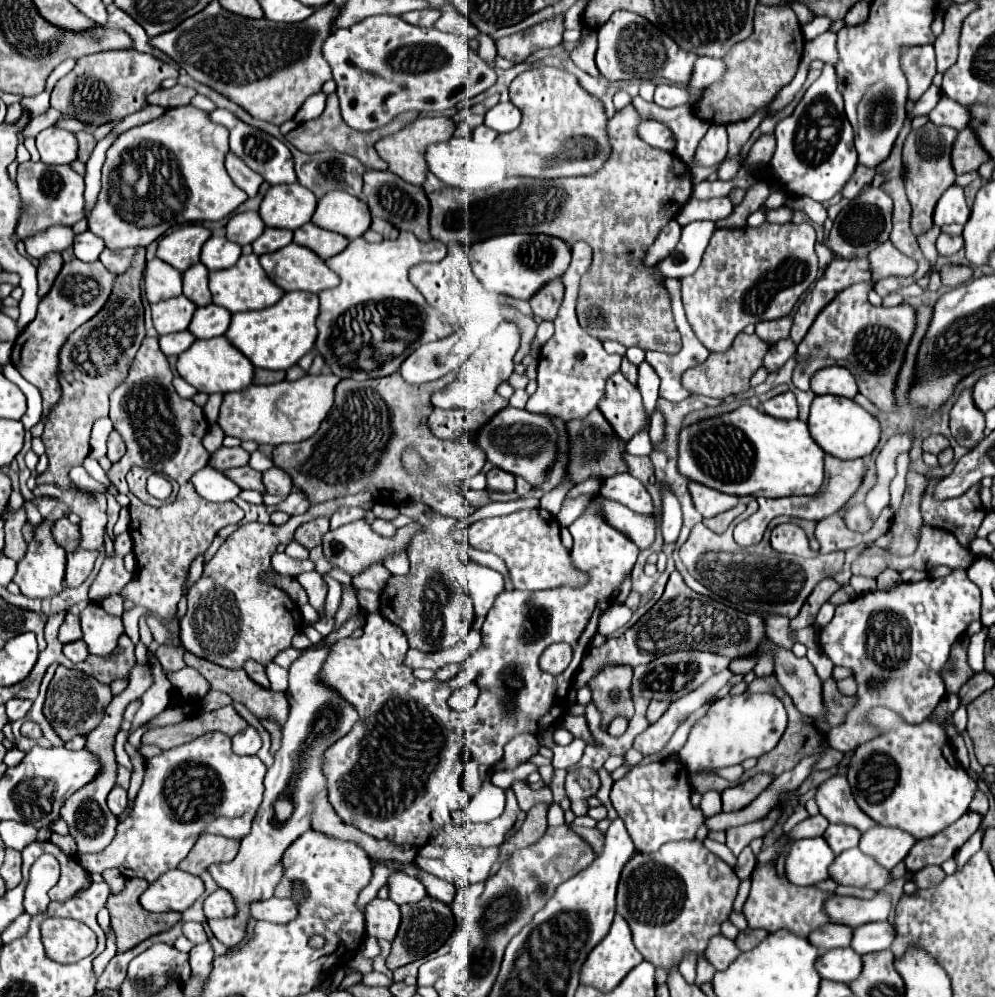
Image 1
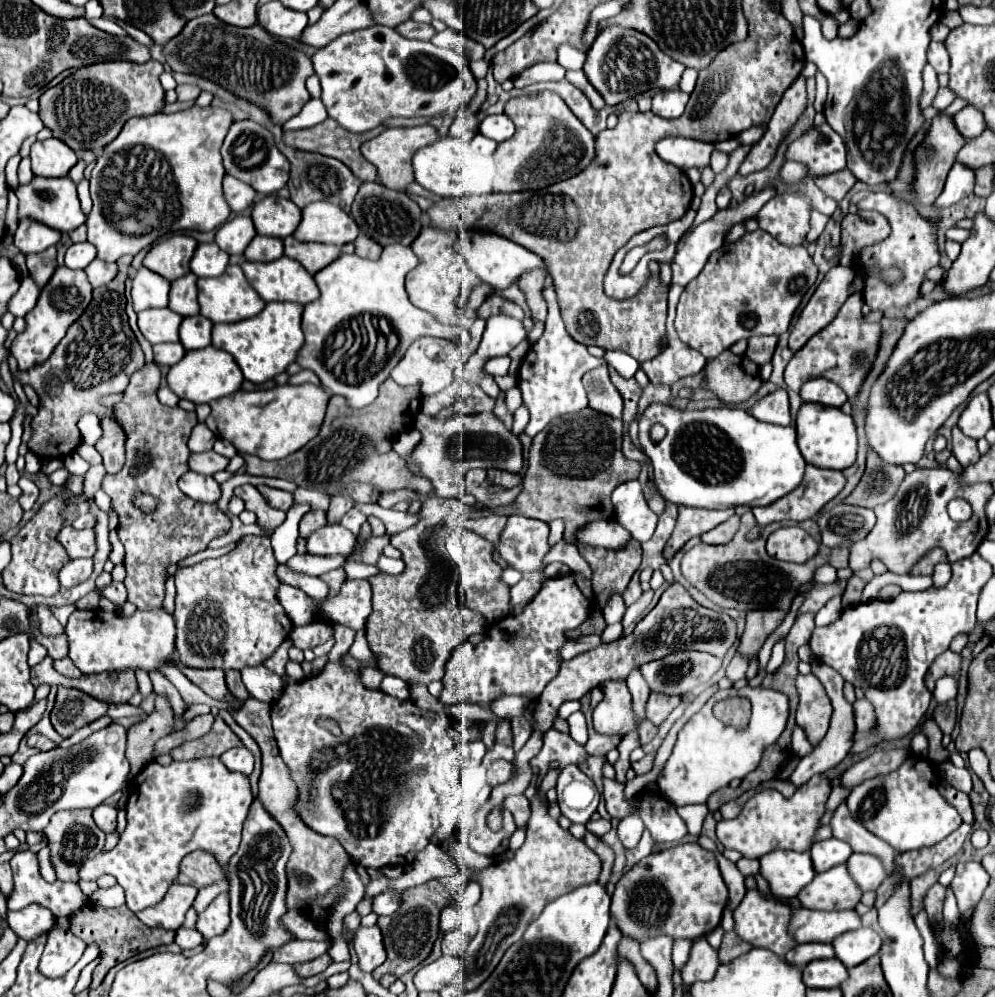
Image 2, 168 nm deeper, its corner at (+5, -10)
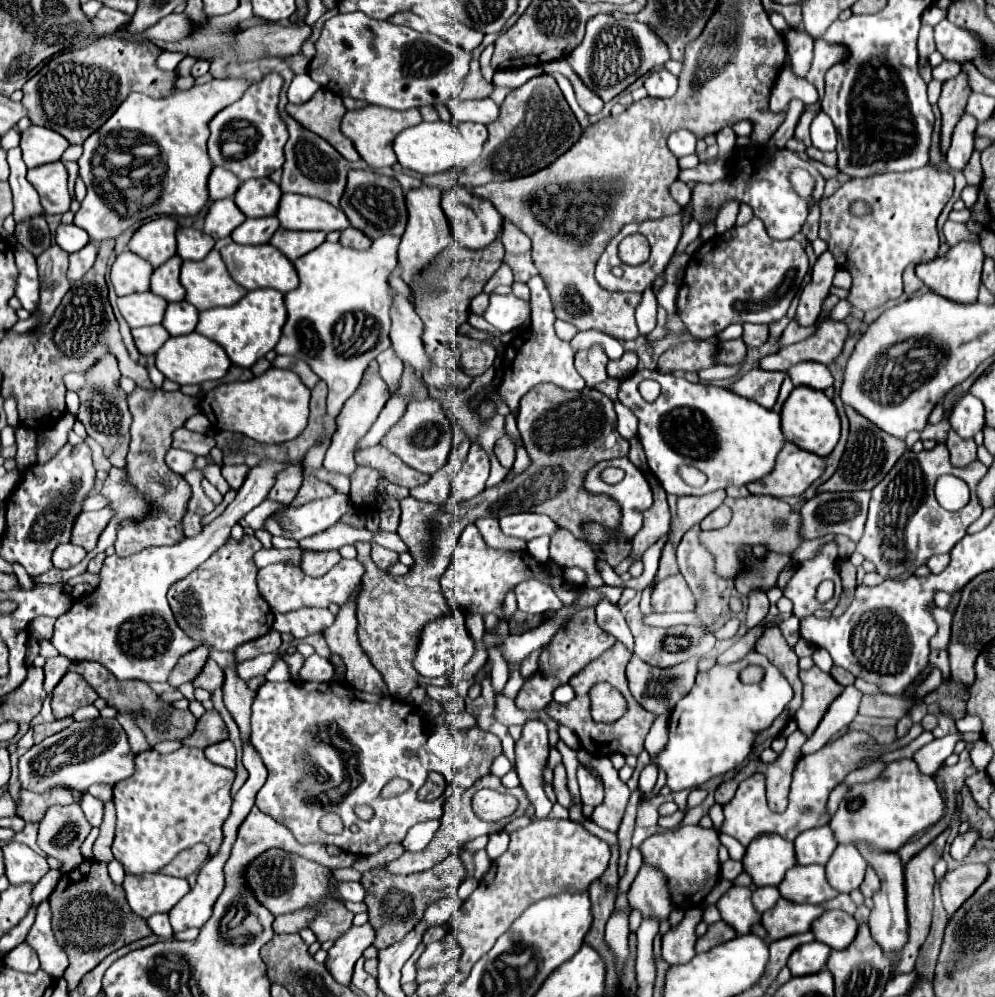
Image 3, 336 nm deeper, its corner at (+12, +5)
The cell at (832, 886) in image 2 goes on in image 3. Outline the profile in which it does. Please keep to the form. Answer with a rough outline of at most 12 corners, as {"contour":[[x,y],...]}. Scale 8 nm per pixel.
{"contour":[[824,866],[790,868],[778,890],[796,904],[838,896]]}

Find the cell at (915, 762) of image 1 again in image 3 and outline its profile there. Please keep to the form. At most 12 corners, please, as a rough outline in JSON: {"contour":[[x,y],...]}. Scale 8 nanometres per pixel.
{"contour":[[914,760],[852,786],[838,844],[896,852],[944,802]]}

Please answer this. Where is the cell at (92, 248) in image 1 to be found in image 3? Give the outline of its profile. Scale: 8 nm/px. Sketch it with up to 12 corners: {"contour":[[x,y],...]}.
{"contour":[[60,224],[56,244],[68,254],[84,248],[88,234],[76,224]]}

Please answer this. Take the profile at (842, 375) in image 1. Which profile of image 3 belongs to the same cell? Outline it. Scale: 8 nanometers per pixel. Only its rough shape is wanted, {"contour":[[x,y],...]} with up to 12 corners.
{"contour":[[802,362],[788,370],[794,386],[826,390],[830,370],[820,362]]}

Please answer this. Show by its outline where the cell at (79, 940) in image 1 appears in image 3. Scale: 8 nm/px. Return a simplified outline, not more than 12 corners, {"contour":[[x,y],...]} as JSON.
{"contour":[[48,900],[24,940],[40,958],[40,968],[60,980],[68,968],[58,948]]}

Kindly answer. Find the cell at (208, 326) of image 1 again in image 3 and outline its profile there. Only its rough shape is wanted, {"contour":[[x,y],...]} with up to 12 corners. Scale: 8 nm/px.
{"contour":[[186,300],[168,304],[162,326],[170,336],[190,334],[198,310]]}

